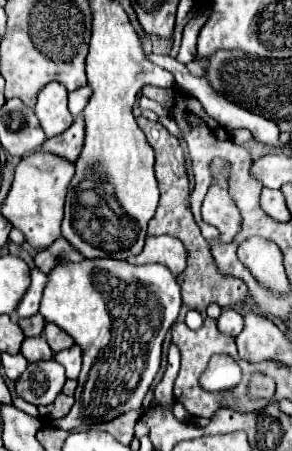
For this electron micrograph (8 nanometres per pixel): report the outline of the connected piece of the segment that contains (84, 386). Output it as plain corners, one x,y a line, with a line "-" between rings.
113,258
81,260
77,264
73,262
57,264
49,272
49,280
43,292
39,312
47,322
53,322
59,328
63,328
81,346
83,370
77,378
79,384
75,390
75,404
71,412
61,420
53,420
51,426
73,430
81,424
109,422
127,410
139,408
159,370
161,344
165,332
177,320
179,310
181,310
181,286
177,282
177,276
173,276
171,270
163,264
133,266
129,262
113,260

